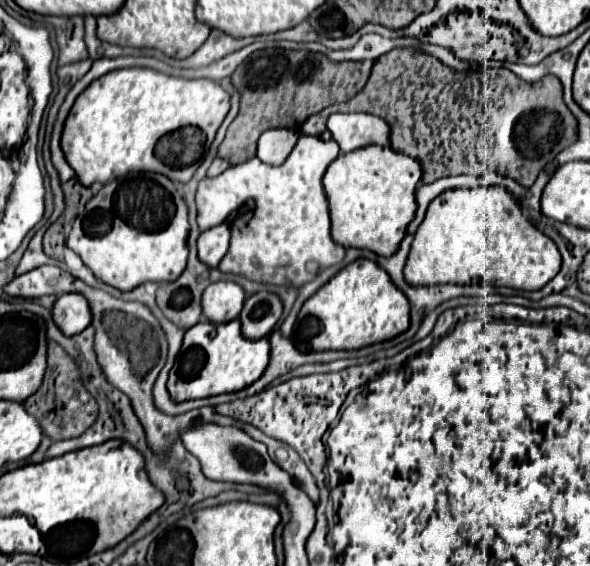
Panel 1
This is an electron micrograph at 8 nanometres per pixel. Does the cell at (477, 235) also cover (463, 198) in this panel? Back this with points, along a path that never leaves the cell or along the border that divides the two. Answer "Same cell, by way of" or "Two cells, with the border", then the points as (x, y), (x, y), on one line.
Same cell, by way of (468, 220)

